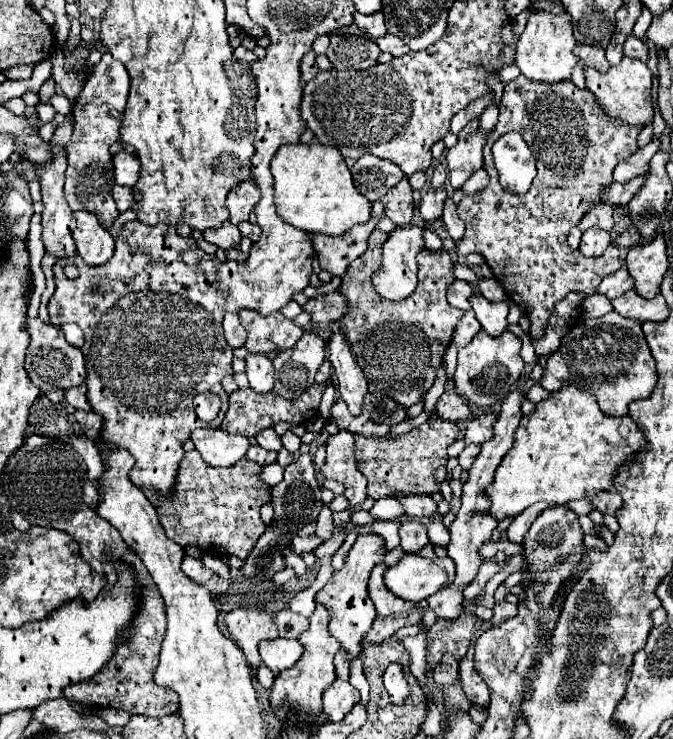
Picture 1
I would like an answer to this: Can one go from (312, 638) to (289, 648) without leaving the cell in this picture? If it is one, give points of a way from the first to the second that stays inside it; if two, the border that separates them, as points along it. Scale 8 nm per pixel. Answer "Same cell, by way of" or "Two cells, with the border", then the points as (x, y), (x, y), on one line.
Two cells, with the border (276, 676), (290, 669), (303, 655), (304, 647), (298, 638)

